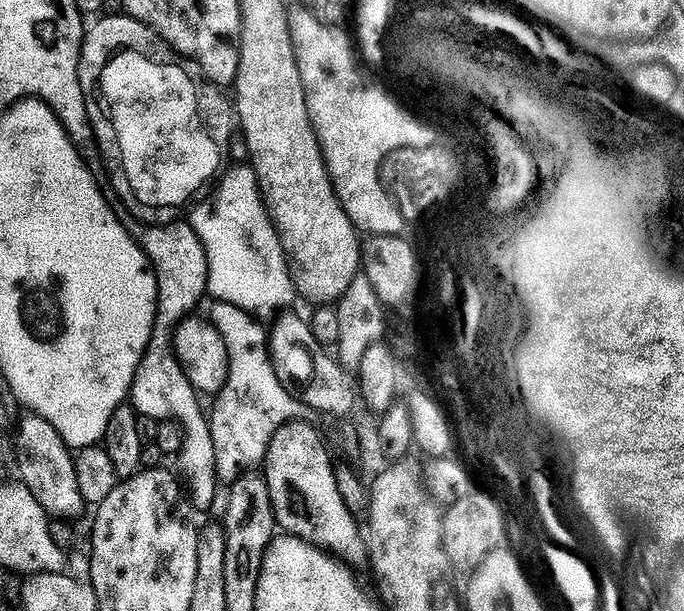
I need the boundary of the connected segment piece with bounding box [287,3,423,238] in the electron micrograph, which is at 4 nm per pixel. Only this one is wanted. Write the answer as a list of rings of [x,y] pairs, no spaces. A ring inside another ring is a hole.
[[[300,4],[287,5],[287,25],[290,26],[292,44],[295,46],[296,65],[304,84],[304,96],[307,98],[308,113],[311,116],[312,128],[319,139],[323,158],[332,185],[338,194],[349,218],[364,224],[365,228],[376,228],[385,238],[396,238],[396,228],[392,228],[392,200],[380,192],[380,184],[376,184],[376,160],[388,152],[388,148],[408,148],[408,144],[416,144],[416,136],[423,136],[420,128],[412,128],[412,123],[403,113],[392,107],[380,93],[364,91],[352,69],[353,45],[344,31],[330,26],[316,18],[306,7]]]

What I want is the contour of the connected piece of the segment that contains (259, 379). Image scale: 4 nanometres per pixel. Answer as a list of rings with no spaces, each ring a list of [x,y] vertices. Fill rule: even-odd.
[[[219,302],[212,304],[211,323],[225,340],[230,372],[224,389],[210,410],[209,424],[214,438],[215,458],[220,462],[220,475],[230,484],[243,472],[257,471],[266,461],[276,431],[305,416],[305,403],[296,400],[271,361],[268,332],[263,323],[247,310]]]

